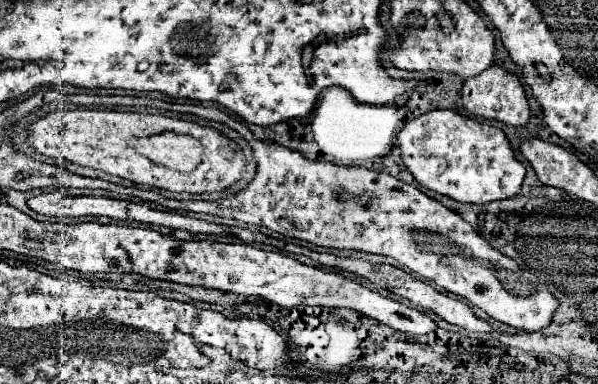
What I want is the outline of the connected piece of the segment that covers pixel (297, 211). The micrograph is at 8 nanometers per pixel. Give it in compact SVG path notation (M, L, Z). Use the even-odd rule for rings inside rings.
M72 94L70 98L76 106L150 106L170 110L174 114L194 114L198 118L226 124L252 146L256 176L246 186L246 190L216 202L178 202L164 198L162 206L170 210L232 218L244 224L264 226L290 238L324 248L362 250L392 256L404 268L482 308L490 318L524 332L536 332L550 326L556 310L560 308L560 302L552 296L546 284L542 284L534 274L522 270L512 258L494 250L478 234L478 230L464 222L456 212L448 210L438 200L428 198L416 186L400 182L390 174L370 172L366 168L338 168L330 162L310 162L302 154L284 146L262 144L240 120L218 108L170 104L156 98L138 96ZM364 194L370 196L366 202L362 202Z

